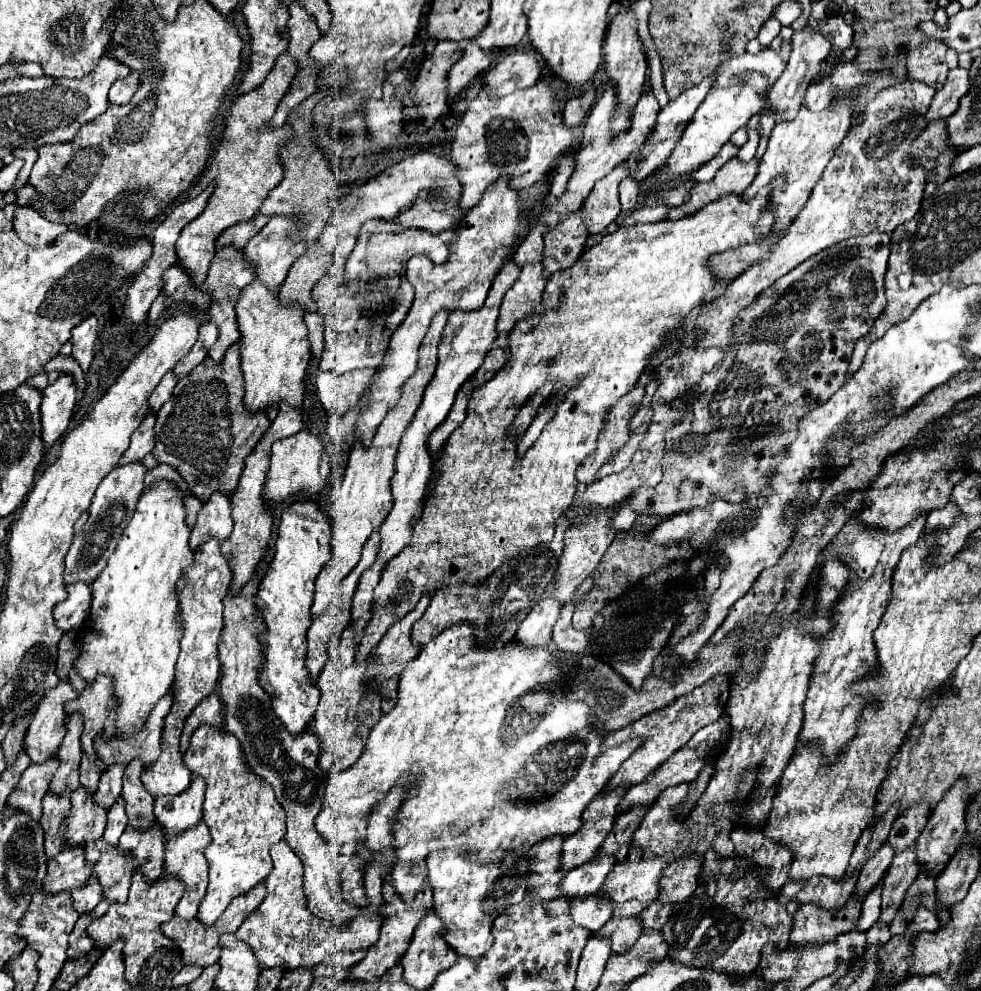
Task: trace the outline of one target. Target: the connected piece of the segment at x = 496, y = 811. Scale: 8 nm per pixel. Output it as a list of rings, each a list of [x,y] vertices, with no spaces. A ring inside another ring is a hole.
[[[456,624],[454,628],[444,630],[440,636],[430,640],[426,648],[420,650],[414,662],[408,662],[404,666],[398,684],[396,706],[392,708],[392,712],[380,718],[376,728],[372,728],[364,754],[354,766],[328,778],[324,804],[314,824],[318,834],[328,844],[340,846],[338,868],[342,880],[342,896],[344,902],[358,908],[366,908],[368,904],[362,880],[366,860],[358,856],[360,844],[366,840],[368,816],[404,774],[422,776],[422,780],[420,784],[416,784],[416,788],[410,788],[406,792],[396,816],[390,844],[394,848],[394,866],[386,880],[394,886],[396,894],[404,902],[412,902],[414,896],[424,888],[424,858],[432,850],[464,848],[468,852],[468,858],[480,864],[500,864],[504,860],[504,854],[498,854],[498,848],[514,852],[516,860],[520,860],[536,842],[542,842],[548,836],[574,834],[582,826],[580,816],[586,804],[606,788],[606,782],[612,778],[612,774],[642,743],[639,738],[631,739],[600,754],[604,736],[588,726],[594,716],[584,702],[566,700],[562,690],[564,678],[558,670],[560,660],[552,656],[550,646],[530,648],[514,640],[504,650],[476,648],[472,644],[472,628],[468,624],[464,626],[466,628],[458,628]],[[540,690],[550,692],[552,700],[536,728],[522,728],[518,724],[512,726],[508,720],[508,706],[514,706],[520,696]]]

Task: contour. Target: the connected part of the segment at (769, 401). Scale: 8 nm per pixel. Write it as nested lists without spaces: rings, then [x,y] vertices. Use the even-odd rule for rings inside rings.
[[[872,232],[862,238],[844,240],[782,276],[740,314],[734,328],[734,344],[730,344],[730,352],[726,352],[722,364],[716,364],[714,372],[702,376],[692,396],[674,404],[678,408],[692,406],[694,418],[674,424],[666,432],[666,456],[662,458],[666,472],[662,482],[652,490],[654,514],[704,508],[714,500],[740,504],[746,500],[746,494],[770,494],[772,472],[782,464],[786,448],[796,438],[798,420],[844,386],[856,340],[872,330],[874,320],[886,308],[884,274],[888,254],[890,234]],[[836,312],[844,316],[836,320]]]

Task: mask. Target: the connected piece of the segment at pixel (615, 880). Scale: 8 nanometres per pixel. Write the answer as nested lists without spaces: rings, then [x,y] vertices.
[[[650,858],[650,860],[616,864],[610,870],[610,874],[606,876],[602,888],[598,890],[598,894],[606,894],[608,900],[612,902],[612,916],[636,918],[642,910],[646,910],[648,904],[658,898],[658,878],[660,878],[664,866],[666,864],[664,864],[662,858]]]

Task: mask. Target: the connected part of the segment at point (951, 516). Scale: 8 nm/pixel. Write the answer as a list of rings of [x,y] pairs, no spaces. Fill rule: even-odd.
[[[950,502],[946,508],[940,508],[940,510],[934,510],[928,514],[928,522],[924,526],[924,532],[934,532],[934,530],[940,530],[940,528],[946,528],[946,526],[952,526],[954,520],[958,520],[962,514],[960,514],[960,508],[958,504]]]

